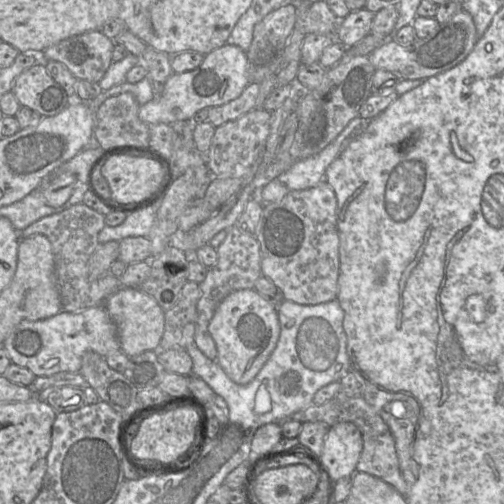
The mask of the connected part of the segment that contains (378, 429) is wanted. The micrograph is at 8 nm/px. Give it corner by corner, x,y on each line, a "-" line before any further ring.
340,391
331,400
322,405
311,404
306,409
294,413
291,419
301,423
323,422
328,426
334,426
340,422
354,423
360,429
363,437
363,450
356,470
382,479
407,499
408,485
400,469
395,439
387,423
363,396
350,397

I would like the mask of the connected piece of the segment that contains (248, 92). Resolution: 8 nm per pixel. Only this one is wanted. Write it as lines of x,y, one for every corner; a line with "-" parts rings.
250,82
241,95
221,106
210,108
208,121
219,127
228,121
235,120
256,107
260,83

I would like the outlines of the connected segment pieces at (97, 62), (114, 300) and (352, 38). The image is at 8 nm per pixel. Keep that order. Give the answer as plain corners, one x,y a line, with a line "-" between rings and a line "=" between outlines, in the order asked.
100,30
69,37
45,49
40,61
58,61
77,79
99,82
112,63
114,41
=
122,287
106,301
105,307
116,325
121,351
135,357
145,351
158,351
165,329
165,312
157,301
139,288
=
366,8
351,11
344,19
340,20
336,33
336,40
346,48
352,47
371,33
374,13

